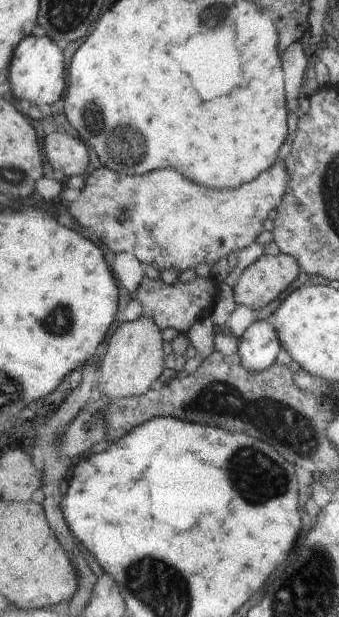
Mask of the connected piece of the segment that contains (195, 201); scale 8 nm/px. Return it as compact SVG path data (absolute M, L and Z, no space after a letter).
M282 161L233 189L197 185L183 179L175 169L127 177L99 167L85 178L79 199L73 201L73 207L69 203L69 213L109 251L127 251L159 272L175 269L180 273L201 261L213 265L229 253L251 245L263 231L267 211L279 203L286 186L288 177Z

